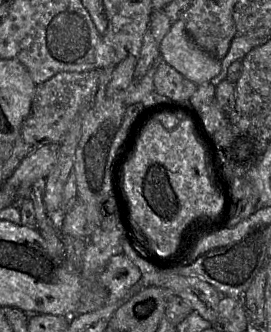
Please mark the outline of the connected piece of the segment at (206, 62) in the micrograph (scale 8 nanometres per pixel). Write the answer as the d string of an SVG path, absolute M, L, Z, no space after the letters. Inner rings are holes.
M183 20L172 23L160 44L160 53L163 61L197 85L210 82L221 72L221 60L195 44Z

